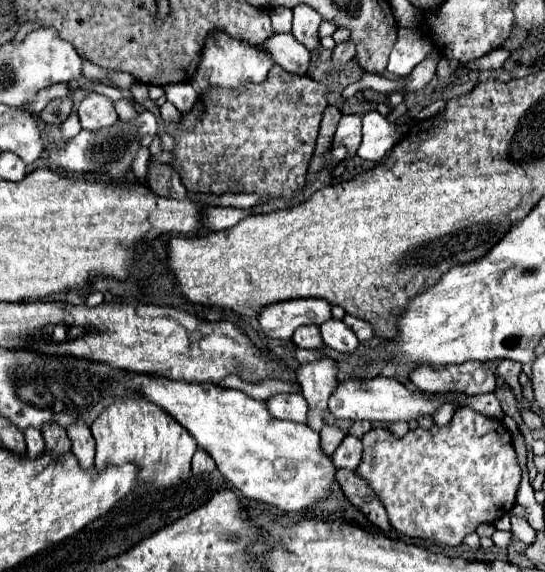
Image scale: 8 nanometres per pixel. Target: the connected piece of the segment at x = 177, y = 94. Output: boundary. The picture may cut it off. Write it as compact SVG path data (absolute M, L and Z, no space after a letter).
M169 83L163 87L167 101L171 101L179 111L189 111L199 97L199 93L191 87L191 83Z

